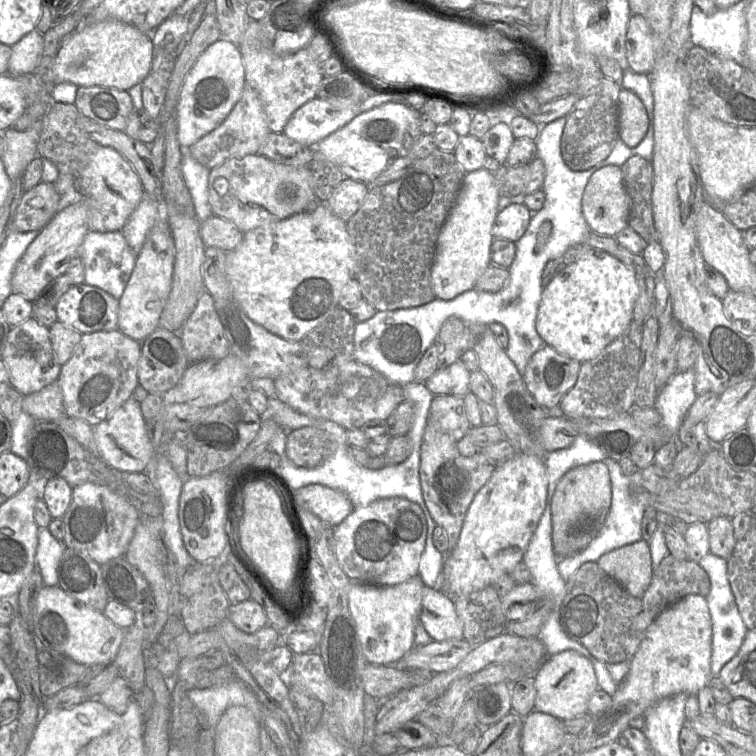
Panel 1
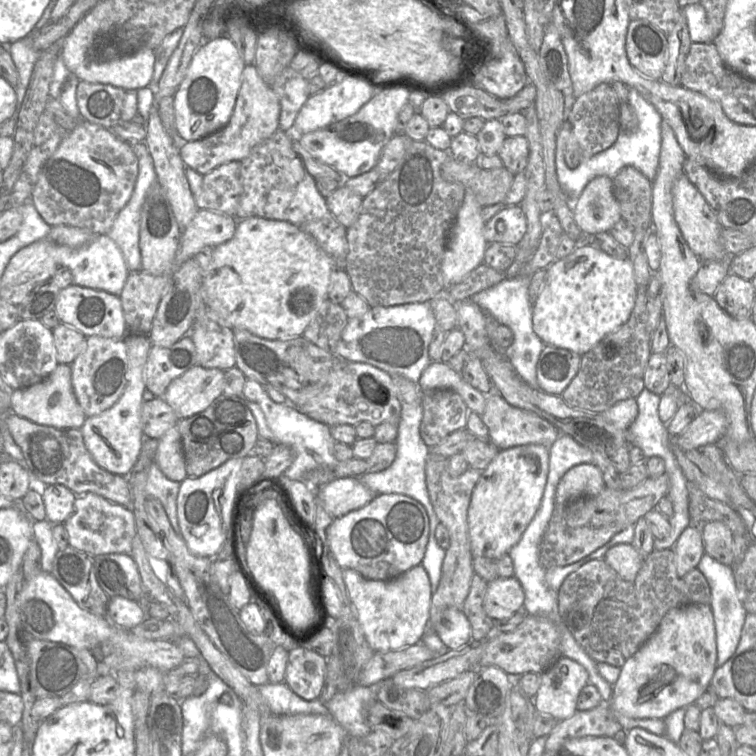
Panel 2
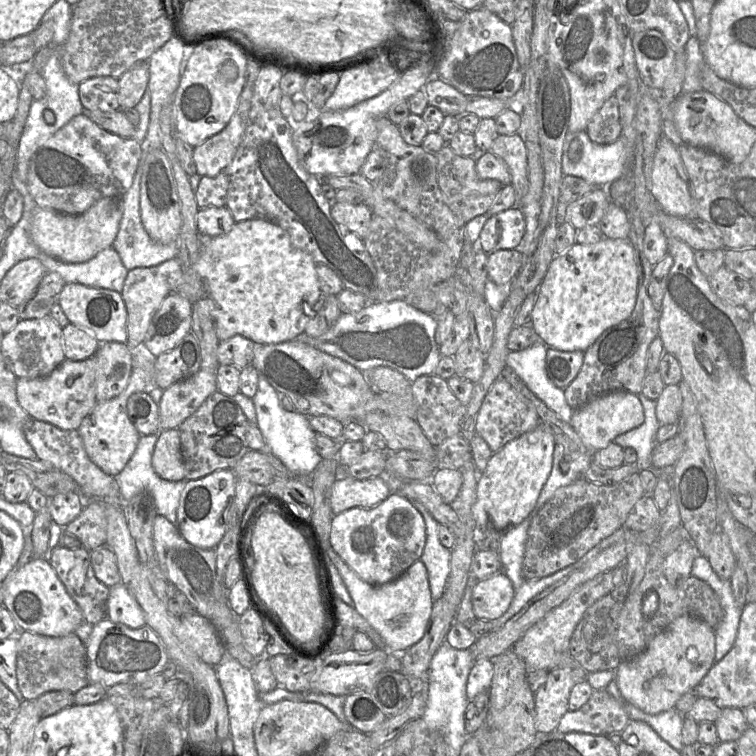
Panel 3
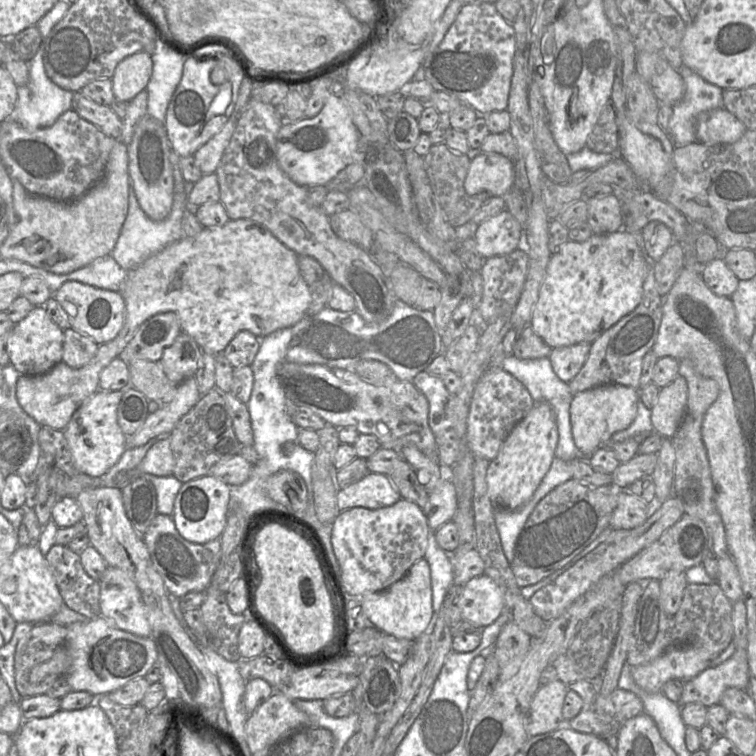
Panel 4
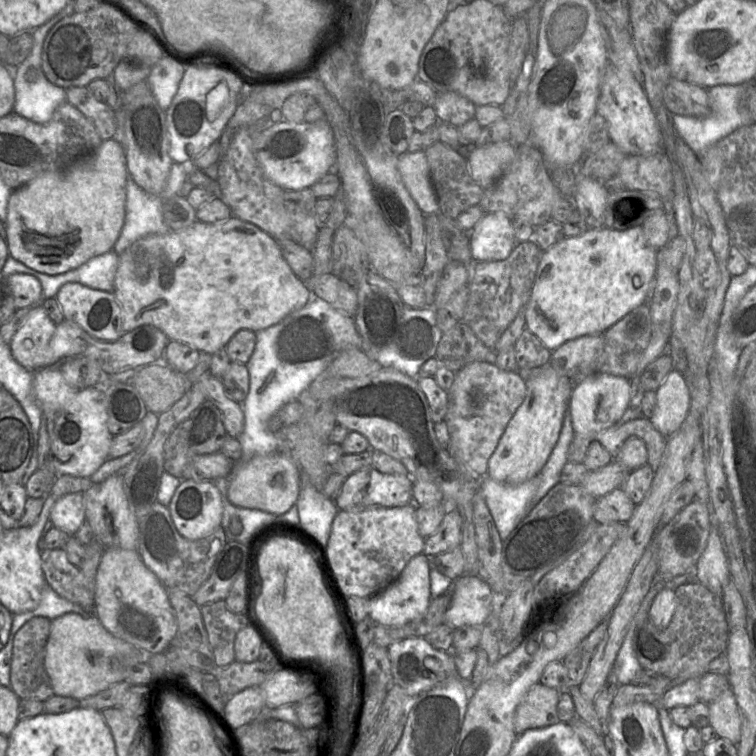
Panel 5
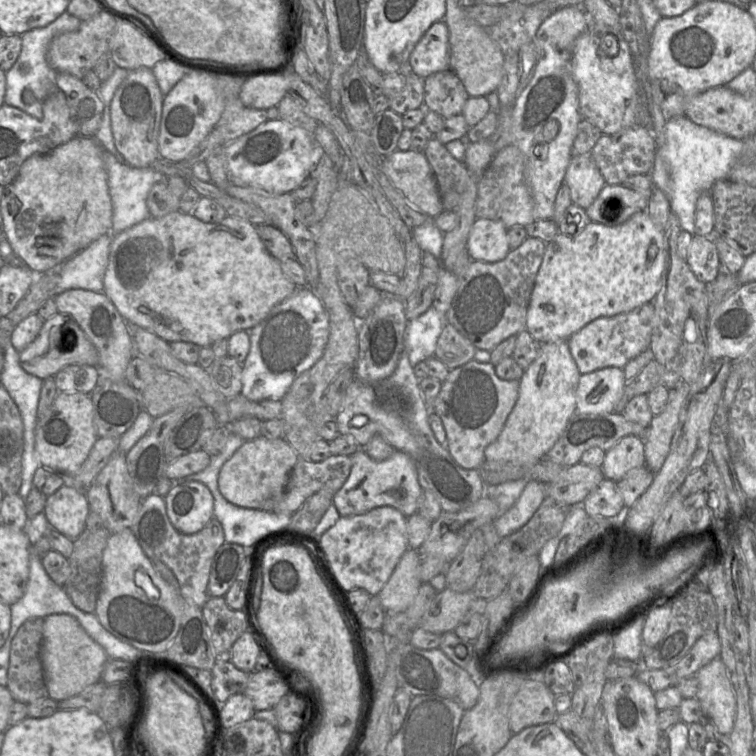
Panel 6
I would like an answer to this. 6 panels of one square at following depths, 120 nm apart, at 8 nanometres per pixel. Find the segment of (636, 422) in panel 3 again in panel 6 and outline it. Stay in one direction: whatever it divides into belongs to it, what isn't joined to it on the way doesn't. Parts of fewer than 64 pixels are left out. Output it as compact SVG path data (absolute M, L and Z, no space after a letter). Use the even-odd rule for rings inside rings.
M605 367L581 374L576 391L576 413L604 414L616 411L626 383L623 368Z

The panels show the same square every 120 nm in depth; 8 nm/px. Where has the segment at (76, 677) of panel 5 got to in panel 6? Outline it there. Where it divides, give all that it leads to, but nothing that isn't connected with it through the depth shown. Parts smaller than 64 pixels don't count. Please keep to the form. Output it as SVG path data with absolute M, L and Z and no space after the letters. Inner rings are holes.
M51 614L44 618L40 658L48 697L57 702L75 696L87 686L100 681L108 659L104 649L70 614Z

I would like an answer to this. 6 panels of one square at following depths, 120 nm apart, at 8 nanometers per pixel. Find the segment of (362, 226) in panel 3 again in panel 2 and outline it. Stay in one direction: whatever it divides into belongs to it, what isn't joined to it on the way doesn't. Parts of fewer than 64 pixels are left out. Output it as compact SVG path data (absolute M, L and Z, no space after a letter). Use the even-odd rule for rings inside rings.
M341 184L338 189L326 198L326 202L330 212L338 222L348 228L359 215L363 197Z

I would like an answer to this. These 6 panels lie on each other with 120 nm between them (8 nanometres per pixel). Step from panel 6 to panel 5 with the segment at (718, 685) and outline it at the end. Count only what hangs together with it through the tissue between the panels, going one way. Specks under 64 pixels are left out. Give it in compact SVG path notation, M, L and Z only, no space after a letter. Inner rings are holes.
M731 687L709 703L709 722L720 738L735 745L739 743L742 719Z

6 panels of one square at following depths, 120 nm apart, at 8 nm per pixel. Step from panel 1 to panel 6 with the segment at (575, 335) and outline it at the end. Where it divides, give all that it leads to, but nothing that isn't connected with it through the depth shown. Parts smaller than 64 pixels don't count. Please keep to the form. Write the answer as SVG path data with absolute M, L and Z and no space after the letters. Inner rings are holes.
M647 211L637 212L626 222L617 226L606 226L591 221L585 226L581 233L576 236L567 236L559 232L551 242L546 243L544 257L537 273L534 288L530 296L525 328L536 340L542 344L560 340L568 340L570 336L597 318L611 317L621 313L626 313L645 303L652 302L660 289L664 268L664 230L660 230L653 223Z

